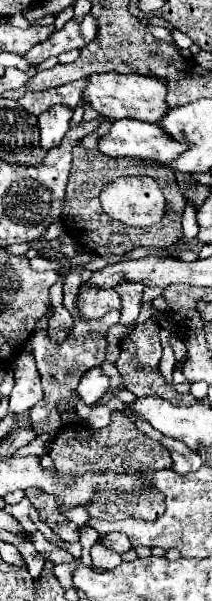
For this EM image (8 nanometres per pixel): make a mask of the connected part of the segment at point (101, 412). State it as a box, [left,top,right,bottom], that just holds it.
[76,398,126,428]

